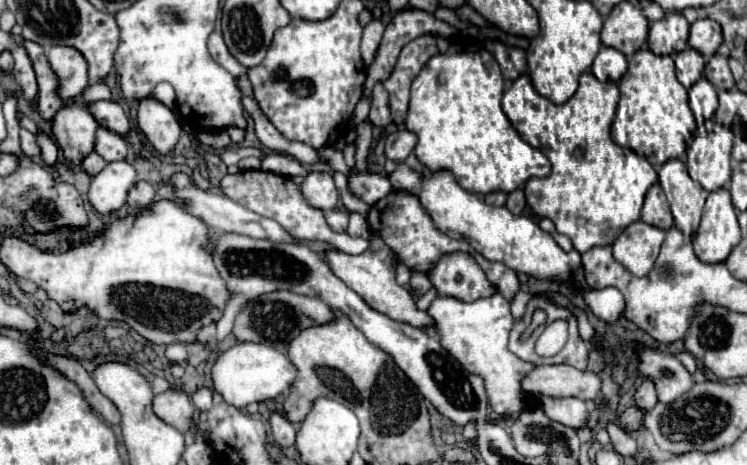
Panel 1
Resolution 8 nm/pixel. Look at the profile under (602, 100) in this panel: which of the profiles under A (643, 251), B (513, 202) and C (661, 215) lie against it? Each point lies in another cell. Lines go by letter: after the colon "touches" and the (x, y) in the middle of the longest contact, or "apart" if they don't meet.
A: touches (624, 229)
B: touches (524, 196)
C: touches (643, 198)

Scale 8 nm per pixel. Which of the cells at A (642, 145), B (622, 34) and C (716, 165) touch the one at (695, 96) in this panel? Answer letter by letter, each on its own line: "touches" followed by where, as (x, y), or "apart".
A: touches (691, 110)
B: apart
C: touches (705, 120)

